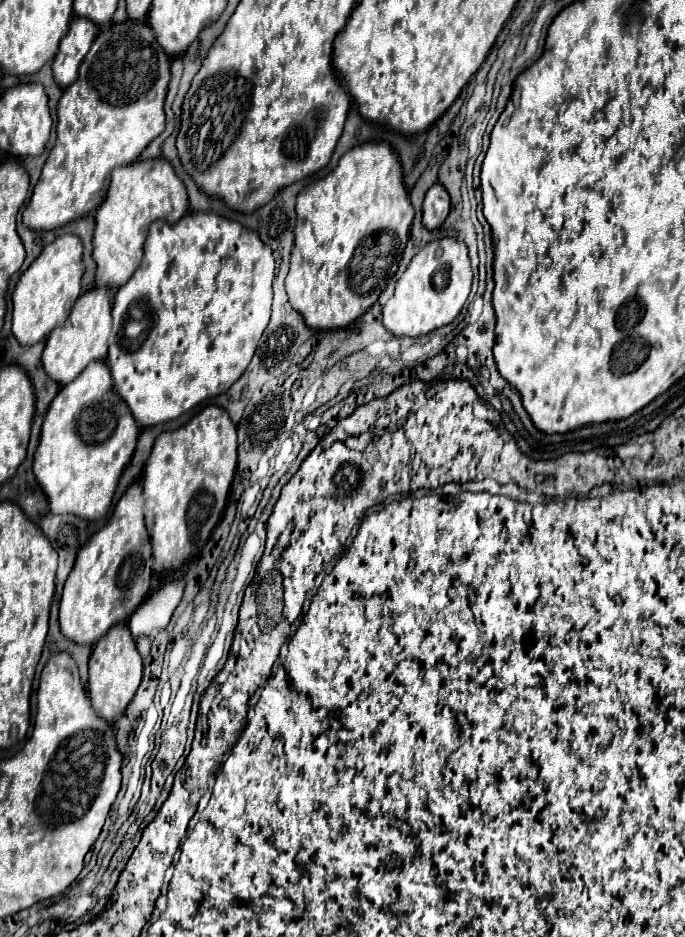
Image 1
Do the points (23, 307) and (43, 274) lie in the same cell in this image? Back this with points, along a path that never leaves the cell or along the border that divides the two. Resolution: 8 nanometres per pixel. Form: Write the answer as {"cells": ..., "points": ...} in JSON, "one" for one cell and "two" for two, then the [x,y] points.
{"cells":"one","points":[[29,285]]}

